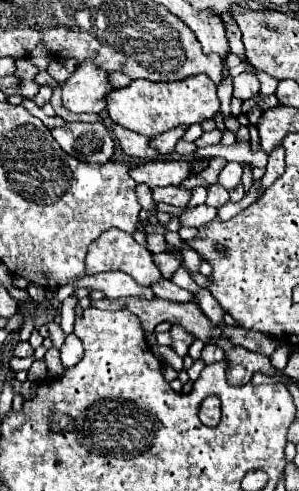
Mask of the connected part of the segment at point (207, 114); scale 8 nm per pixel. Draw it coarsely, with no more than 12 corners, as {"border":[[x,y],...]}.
{"border":[[206,75],[136,79],[106,103],[116,125],[148,137],[220,111]]}

